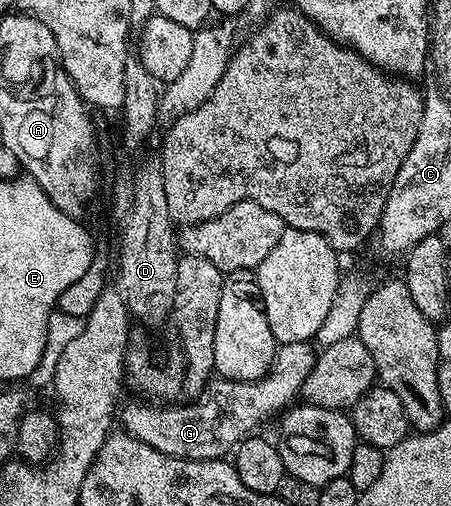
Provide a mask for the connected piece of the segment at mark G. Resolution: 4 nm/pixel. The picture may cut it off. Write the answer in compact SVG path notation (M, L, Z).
M308 341L278 344L269 369L257 381L238 383L232 379L215 377L203 388L195 400L174 405L160 405L155 401L124 402L117 415L118 422L123 422L120 424L122 430L127 434L137 437L139 441L145 441L145 445L153 445L153 449L157 449L162 455L178 459L221 459L230 456L244 439L252 433L258 432L255 430L266 419L292 406L300 398L305 385L305 377L309 377L309 373L313 369L316 354L316 348Z

